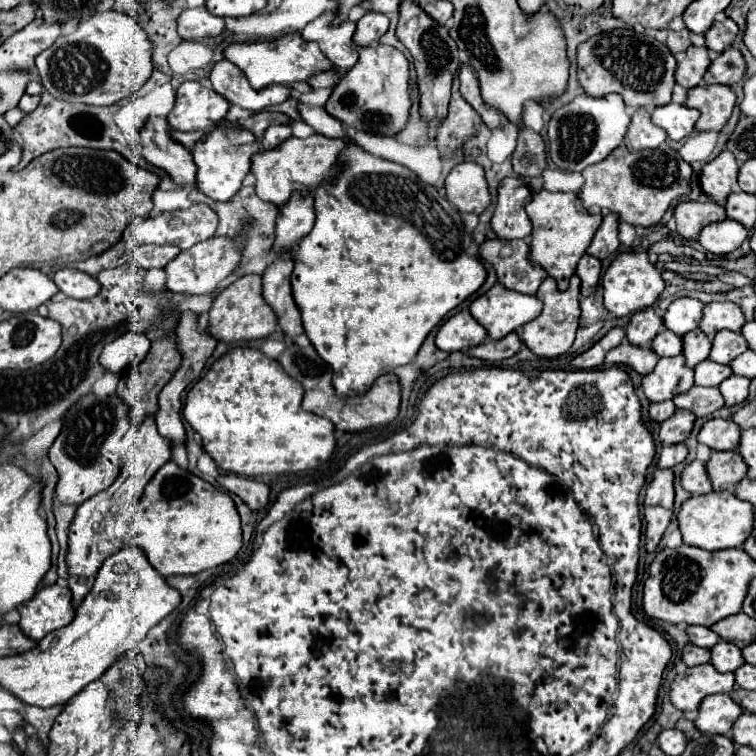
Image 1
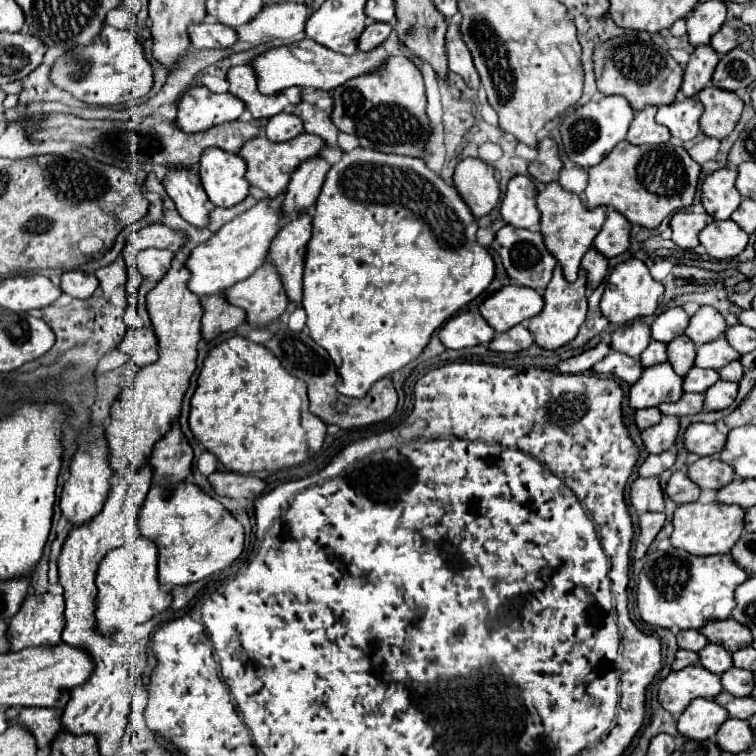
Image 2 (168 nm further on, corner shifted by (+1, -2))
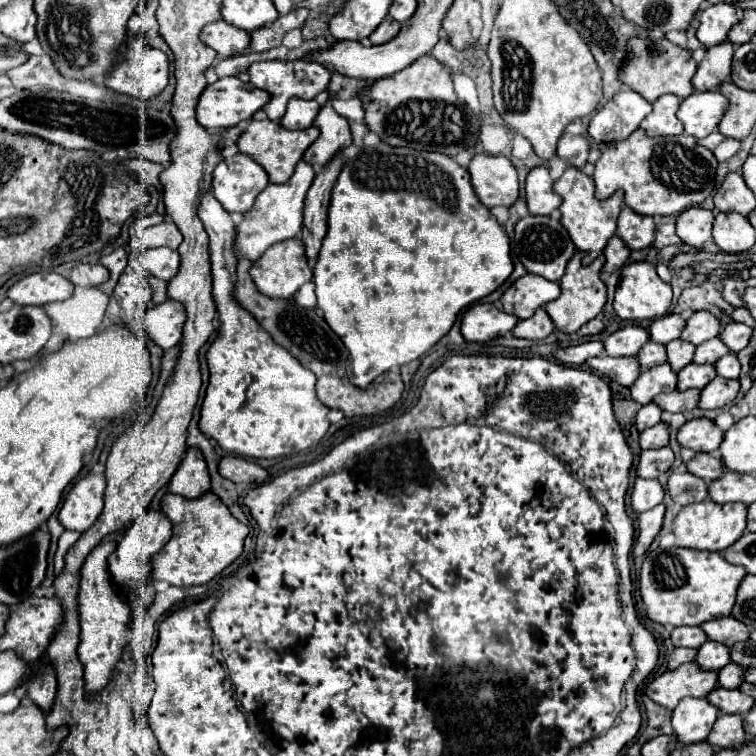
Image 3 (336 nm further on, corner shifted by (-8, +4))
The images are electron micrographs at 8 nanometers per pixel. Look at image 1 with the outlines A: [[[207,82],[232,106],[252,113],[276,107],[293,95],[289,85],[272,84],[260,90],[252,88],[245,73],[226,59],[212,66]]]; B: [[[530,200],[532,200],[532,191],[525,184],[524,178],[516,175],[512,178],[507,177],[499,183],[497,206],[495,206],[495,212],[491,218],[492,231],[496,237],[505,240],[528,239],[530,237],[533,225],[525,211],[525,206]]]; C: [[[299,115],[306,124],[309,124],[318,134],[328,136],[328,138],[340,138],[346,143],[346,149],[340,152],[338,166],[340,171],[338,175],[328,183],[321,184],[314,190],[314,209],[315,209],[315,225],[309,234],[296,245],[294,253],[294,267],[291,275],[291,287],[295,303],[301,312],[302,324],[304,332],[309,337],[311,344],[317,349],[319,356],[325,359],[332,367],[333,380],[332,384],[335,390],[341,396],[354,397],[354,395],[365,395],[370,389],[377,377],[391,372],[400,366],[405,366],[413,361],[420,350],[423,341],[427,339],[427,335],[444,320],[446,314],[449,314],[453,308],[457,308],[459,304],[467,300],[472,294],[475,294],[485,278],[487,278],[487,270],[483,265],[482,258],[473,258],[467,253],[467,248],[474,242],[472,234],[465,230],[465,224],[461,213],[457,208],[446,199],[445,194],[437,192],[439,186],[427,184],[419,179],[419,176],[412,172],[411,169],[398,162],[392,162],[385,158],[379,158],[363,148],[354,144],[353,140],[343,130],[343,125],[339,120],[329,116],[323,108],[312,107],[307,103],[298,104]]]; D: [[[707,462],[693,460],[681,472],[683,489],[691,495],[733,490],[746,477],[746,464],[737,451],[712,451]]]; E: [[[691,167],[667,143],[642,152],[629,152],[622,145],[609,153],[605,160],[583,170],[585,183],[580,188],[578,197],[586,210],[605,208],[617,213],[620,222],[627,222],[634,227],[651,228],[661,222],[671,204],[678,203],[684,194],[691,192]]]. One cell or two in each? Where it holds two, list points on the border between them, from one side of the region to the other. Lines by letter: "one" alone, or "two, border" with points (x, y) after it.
A: one
B: one
C: one
D: two, border (704, 462), (705, 474), (713, 490)
E: one

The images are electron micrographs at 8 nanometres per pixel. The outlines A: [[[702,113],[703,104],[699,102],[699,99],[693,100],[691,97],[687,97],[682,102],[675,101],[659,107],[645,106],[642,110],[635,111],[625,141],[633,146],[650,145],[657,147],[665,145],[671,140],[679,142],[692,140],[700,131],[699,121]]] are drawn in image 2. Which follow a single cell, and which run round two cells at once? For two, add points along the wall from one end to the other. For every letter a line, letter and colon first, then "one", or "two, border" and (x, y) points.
A: two, border (658, 107), (654, 118), (669, 132), (672, 139)

